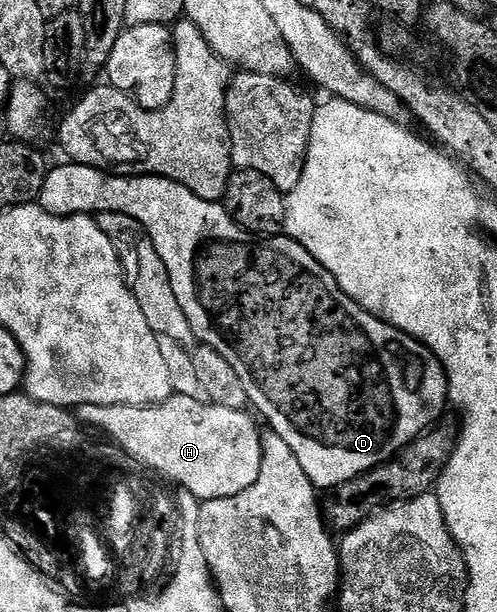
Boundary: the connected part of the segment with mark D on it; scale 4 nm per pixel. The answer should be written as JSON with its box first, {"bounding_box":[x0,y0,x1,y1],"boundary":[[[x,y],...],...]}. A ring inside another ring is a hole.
{"bounding_box":[37,161,450,489],"boundary":[[[66,161],[63,164],[63,167],[51,166],[47,170],[44,189],[39,193],[37,202],[53,215],[93,216],[95,213],[111,211],[112,213],[124,213],[139,223],[143,232],[152,241],[156,253],[160,253],[160,261],[164,261],[164,269],[168,269],[172,289],[176,292],[176,301],[180,301],[180,309],[184,309],[184,317],[188,317],[188,325],[192,325],[195,340],[203,347],[216,349],[216,353],[220,353],[220,357],[224,357],[224,361],[228,361],[228,365],[232,365],[232,369],[236,369],[236,374],[240,376],[240,382],[244,385],[244,393],[248,393],[250,398],[249,406],[255,407],[253,410],[259,416],[262,414],[270,422],[269,430],[284,437],[288,449],[292,449],[292,453],[296,453],[296,461],[300,461],[300,469],[304,469],[304,473],[308,473],[315,488],[336,489],[340,485],[376,469],[381,463],[387,463],[398,452],[403,451],[413,439],[431,430],[437,424],[434,422],[441,417],[442,410],[447,410],[450,386],[446,380],[446,371],[440,365],[437,357],[422,343],[409,338],[391,323],[377,319],[356,301],[348,298],[332,277],[332,273],[328,273],[328,269],[324,269],[320,265],[320,261],[316,261],[316,257],[312,257],[312,253],[308,253],[308,249],[304,249],[304,245],[300,245],[289,237],[266,237],[261,241],[254,242],[258,244],[234,239],[236,224],[221,202],[204,201],[200,197],[196,197],[196,193],[192,193],[192,189],[184,189],[184,185],[171,179],[165,179],[159,175],[111,175],[109,171],[98,171],[95,167],[80,165],[73,161]]]}

